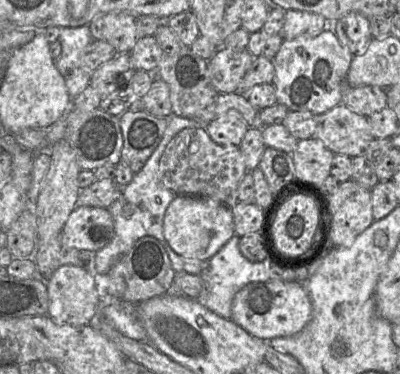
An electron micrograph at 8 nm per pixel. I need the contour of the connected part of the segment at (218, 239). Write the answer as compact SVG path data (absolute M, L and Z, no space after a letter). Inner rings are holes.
M189 195L172 200L164 215L163 232L169 246L182 258L202 261L209 261L236 234L228 205Z

